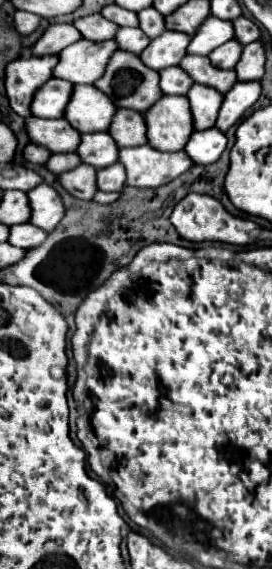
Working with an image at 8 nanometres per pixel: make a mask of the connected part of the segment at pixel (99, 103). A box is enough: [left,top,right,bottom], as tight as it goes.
[65,84,117,132]

